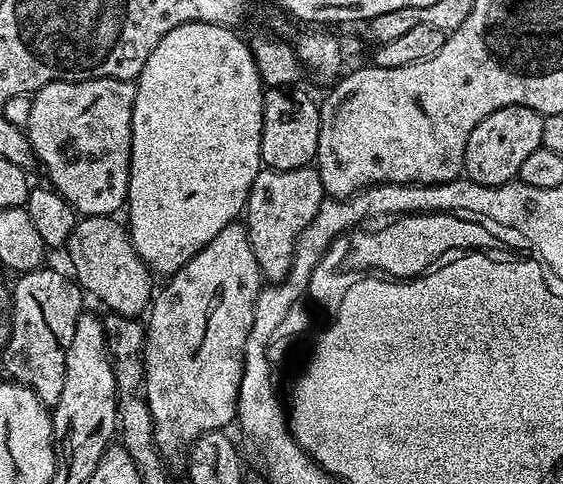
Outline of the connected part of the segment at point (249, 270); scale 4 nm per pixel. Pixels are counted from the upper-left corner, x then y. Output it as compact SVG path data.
M240 221L233 222L227 228L223 228L223 232L219 232L219 236L215 236L215 240L211 240L211 244L203 247L198 254L191 260L187 260L179 269L172 271L169 280L170 282L162 290L160 287L156 291L155 297L148 307L147 317L149 316L149 322L147 321L145 326L145 348L143 351L143 397L146 404L149 405L149 412L153 421L153 439L157 445L157 451L165 460L183 453L184 450L186 453L192 443L213 430L224 431L226 429L225 425L231 420L233 422L238 417L237 397L240 392L240 381L243 380L244 372L247 369L245 345L248 344L249 338L254 337L253 321L255 320L256 300L263 289L261 269L255 260L255 252L251 252L249 232Z

